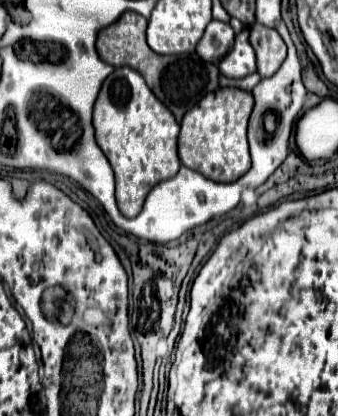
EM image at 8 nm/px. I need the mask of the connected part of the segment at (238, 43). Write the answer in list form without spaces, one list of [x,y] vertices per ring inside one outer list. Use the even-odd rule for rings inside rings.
[[[243,29],[241,33],[235,35],[235,45],[229,51],[229,55],[219,63],[219,71],[221,75],[233,79],[241,79],[257,71],[255,51],[249,43],[249,29]]]

